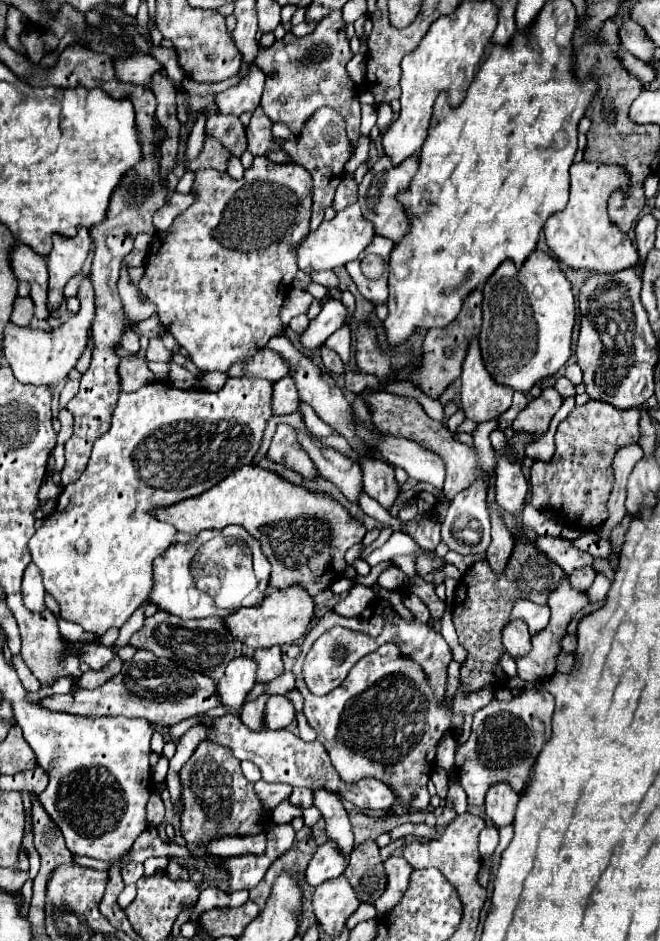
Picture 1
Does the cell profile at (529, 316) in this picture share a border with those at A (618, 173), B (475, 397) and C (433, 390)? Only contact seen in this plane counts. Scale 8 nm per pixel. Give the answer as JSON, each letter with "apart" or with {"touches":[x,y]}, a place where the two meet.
{"A":{"touches":[555,257]},"B":{"touches":[488,371]},"C":{"touches":[481,313]}}

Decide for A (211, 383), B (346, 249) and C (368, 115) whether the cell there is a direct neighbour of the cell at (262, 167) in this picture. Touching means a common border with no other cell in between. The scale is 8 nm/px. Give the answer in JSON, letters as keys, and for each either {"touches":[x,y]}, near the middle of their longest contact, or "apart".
{"A":{"touches":[214,371]},"B":{"touches":[296,249]},"C":"apart"}

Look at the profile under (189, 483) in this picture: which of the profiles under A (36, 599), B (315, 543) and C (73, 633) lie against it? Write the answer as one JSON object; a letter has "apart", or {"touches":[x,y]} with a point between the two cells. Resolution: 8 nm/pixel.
{"A":{"touches":[40,576]},"B":{"touches":[186,499]},"C":{"touches":[80,626]}}

